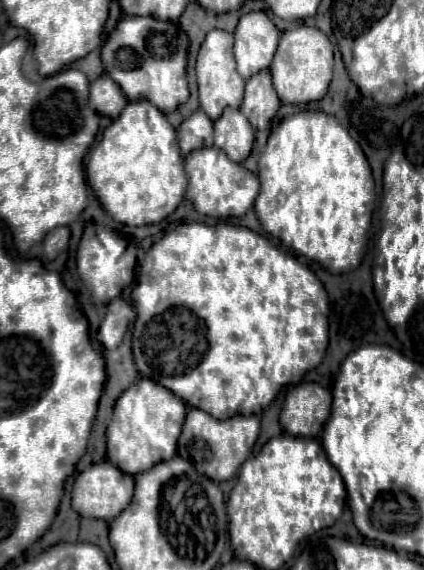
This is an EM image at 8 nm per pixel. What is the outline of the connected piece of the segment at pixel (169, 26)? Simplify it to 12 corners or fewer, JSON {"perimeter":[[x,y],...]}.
{"perimeter":[[127,16],[101,48],[131,102],[167,114],[189,100],[187,36]]}

